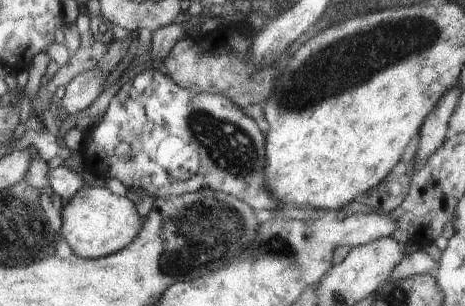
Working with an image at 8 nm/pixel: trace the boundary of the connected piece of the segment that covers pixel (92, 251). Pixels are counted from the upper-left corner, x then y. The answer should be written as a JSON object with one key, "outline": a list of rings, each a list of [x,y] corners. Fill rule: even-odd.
{"outline":[[[80,187],[62,207],[60,215],[62,224],[57,239],[64,239],[72,254],[84,259],[105,257],[123,249],[141,227],[132,196],[114,195],[106,187]]]}

